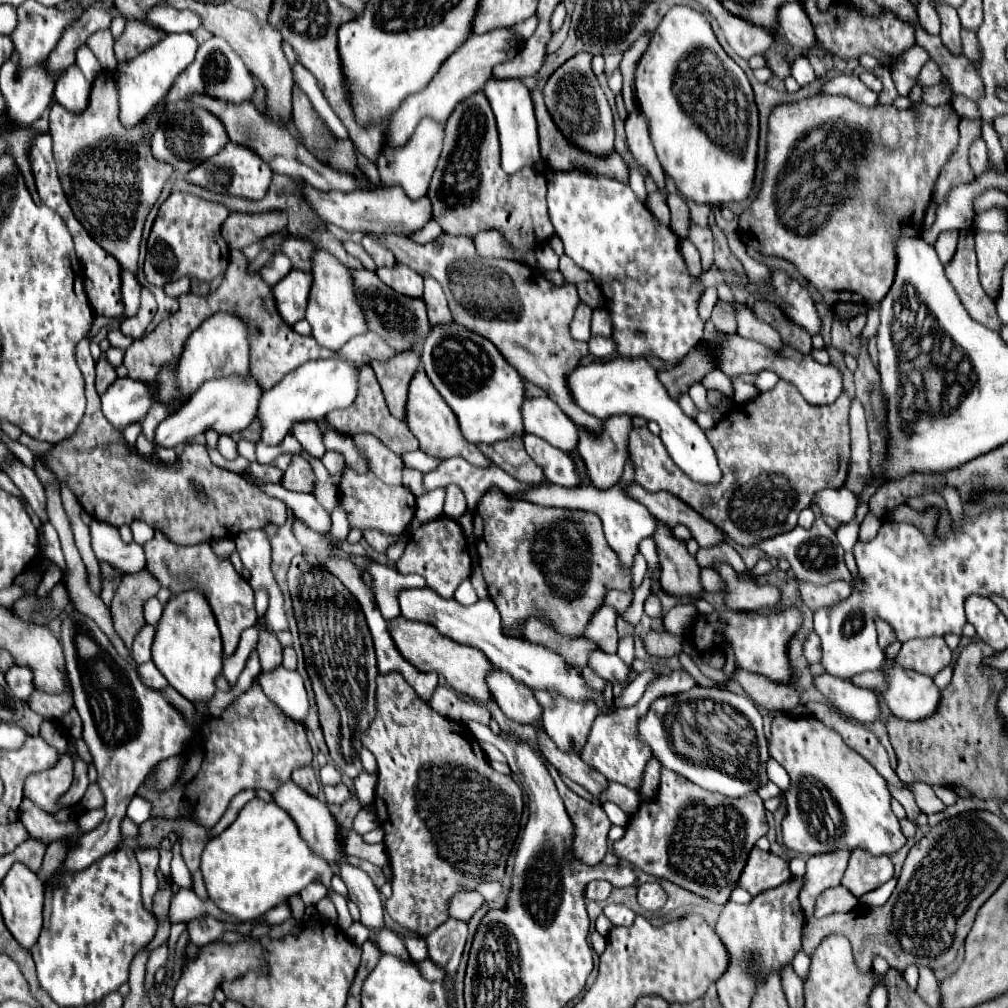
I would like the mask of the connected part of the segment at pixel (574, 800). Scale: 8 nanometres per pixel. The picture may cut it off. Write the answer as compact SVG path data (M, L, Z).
M549 765L549 771L555 777L553 781L555 781L559 795L567 807L567 813L575 825L575 841L573 841L575 857L585 861L587 865L601 863L607 853L607 833L611 829L609 817L605 815L605 811L599 803L585 801L577 793L573 793L561 781L561 777L553 765Z

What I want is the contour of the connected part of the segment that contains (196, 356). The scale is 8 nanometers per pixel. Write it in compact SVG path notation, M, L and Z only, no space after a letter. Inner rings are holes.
M217 313L213 317L209 317L189 339L183 351L183 357L177 365L179 371L171 373L169 369L163 369L163 373L159 375L161 381L161 393L159 399L161 403L173 411L173 407L169 405L169 401L173 401L173 397L181 399L185 395L195 393L197 387L201 387L201 383L209 381L209 379L217 379L217 377L229 377L233 373L247 373L249 371L249 345L247 345L247 327L243 325L243 321L239 321L239 317L229 315L229 313Z

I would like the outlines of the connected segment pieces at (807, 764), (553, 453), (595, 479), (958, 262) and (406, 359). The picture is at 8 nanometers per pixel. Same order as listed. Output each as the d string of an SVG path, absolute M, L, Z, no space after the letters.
M775 715L769 753L791 777L791 787L785 793L787 815L783 819L783 841L789 849L807 857L835 849L865 849L873 855L889 855L907 843L899 829L899 819L891 811L885 779L817 717Z
M529 433L523 437L523 441L529 457L543 469L551 483L561 487L577 487L581 483L575 459L569 453L561 453L559 449L545 445L545 441Z
M611 417L605 421L605 433L601 433L601 441L597 441L597 437L589 437L589 433L581 433L579 429L577 453L583 459L585 475L589 477L591 487L607 491L617 485L625 465L629 433L629 417Z
M963 229L959 233L959 245L951 263L945 265L945 273L949 281L955 285L955 291L969 311L969 315L991 331L1001 331L1003 323L997 317L995 303L981 289L977 277L977 259L973 249L973 229Z
M415 347L409 351L397 353L397 357L389 361L389 365L373 365L373 371L377 375L377 381L387 401L387 407L391 415L397 417L399 421L405 421L407 389L417 369L419 369L419 351Z

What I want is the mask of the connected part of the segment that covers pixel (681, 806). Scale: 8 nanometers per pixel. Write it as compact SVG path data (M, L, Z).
M661 769L661 787L657 797L651 803L643 803L639 807L637 815L627 825L625 837L613 843L613 853L649 875L667 879L683 887L685 891L691 891L699 897L713 901L715 905L725 905L731 897L731 891L737 889L741 871L747 863L751 849L763 835L767 835L765 807L757 793L731 799L719 793L709 793L699 785L693 785L679 773L673 773L671 769Z

